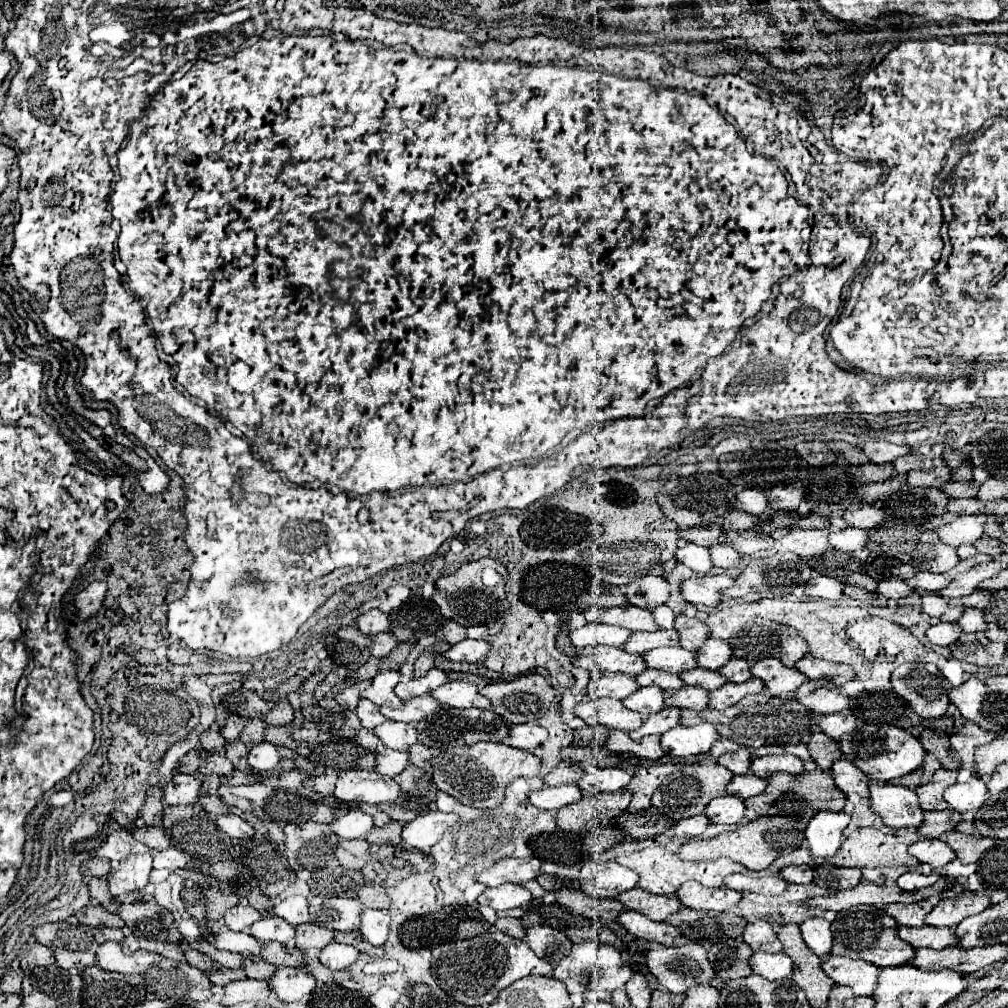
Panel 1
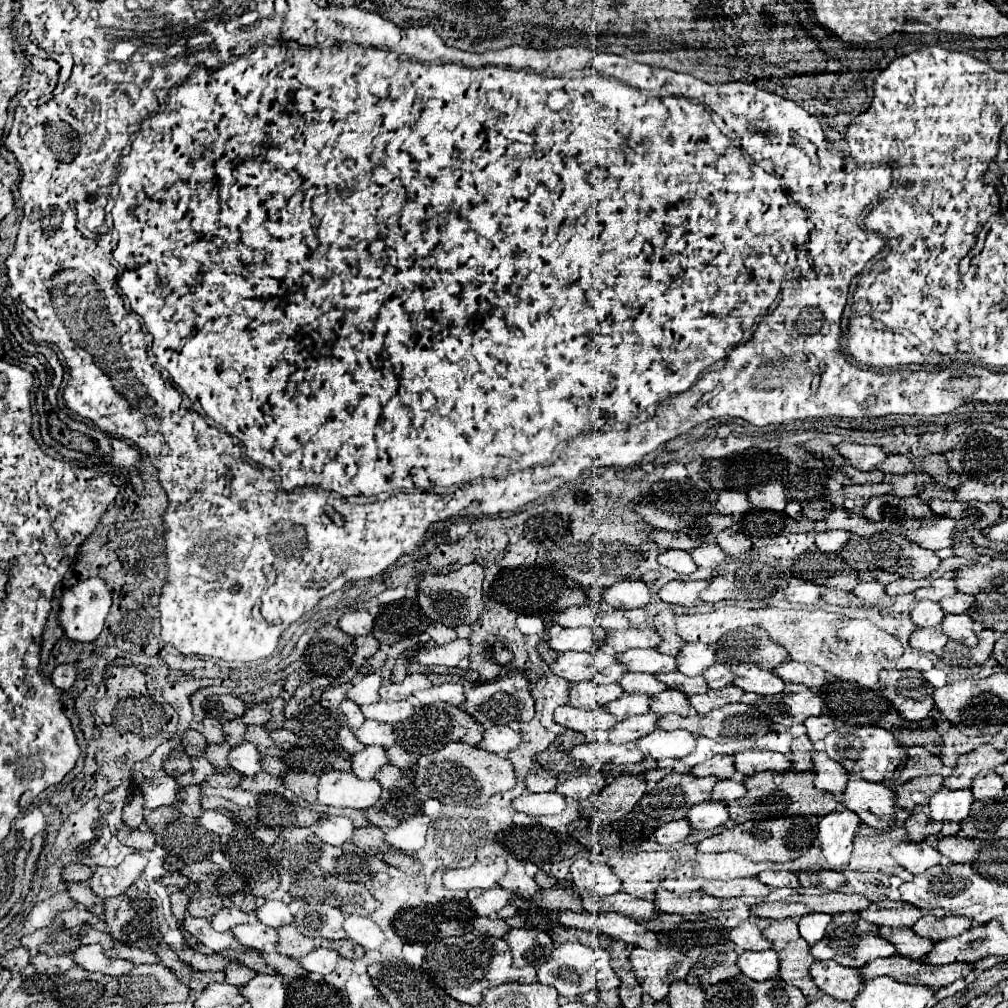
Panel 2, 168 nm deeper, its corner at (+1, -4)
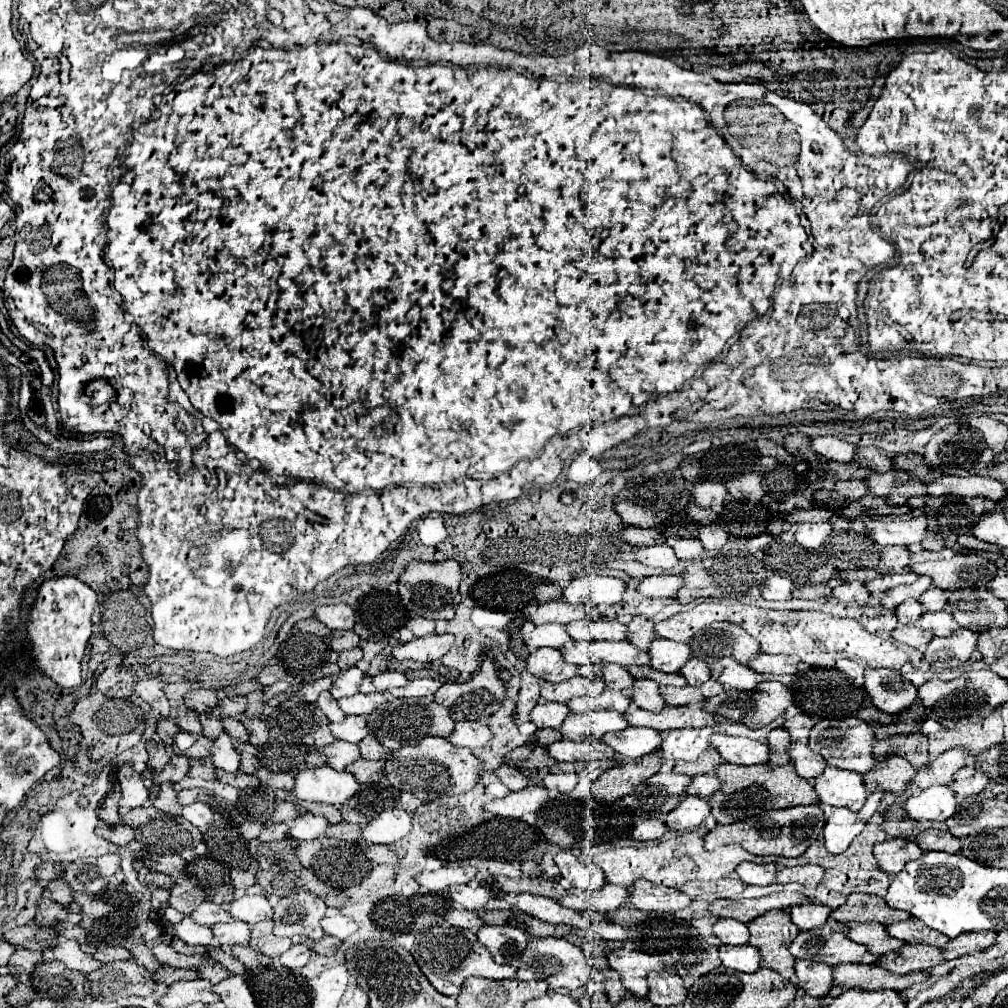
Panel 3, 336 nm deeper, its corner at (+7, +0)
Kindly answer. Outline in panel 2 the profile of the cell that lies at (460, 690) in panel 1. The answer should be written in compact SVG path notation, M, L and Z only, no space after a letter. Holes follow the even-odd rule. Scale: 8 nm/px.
M444 683L444 685L432 685L424 691L416 691L414 699L418 703L434 703L434 701L444 701L448 705L462 705L464 703L464 689L462 685L454 685L454 683Z

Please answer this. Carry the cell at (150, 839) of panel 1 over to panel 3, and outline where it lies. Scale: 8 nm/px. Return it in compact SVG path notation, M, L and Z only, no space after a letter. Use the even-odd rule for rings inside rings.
M100 825L98 835L106 837L114 845L128 845L128 839L134 839L134 829L128 825Z

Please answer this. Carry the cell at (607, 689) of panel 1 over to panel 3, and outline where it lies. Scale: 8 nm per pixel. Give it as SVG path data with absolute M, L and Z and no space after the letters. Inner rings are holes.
M572 677L564 683L544 683L542 685L542 697L546 701L556 703L568 703L574 697L580 695L600 695L604 691L606 683L602 677Z

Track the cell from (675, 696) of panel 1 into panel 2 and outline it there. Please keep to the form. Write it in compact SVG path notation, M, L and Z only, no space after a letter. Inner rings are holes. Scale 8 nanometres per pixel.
M664 689L662 693L650 697L650 709L656 715L666 715L666 713L678 713L678 715L690 715L690 705L684 693L676 689Z

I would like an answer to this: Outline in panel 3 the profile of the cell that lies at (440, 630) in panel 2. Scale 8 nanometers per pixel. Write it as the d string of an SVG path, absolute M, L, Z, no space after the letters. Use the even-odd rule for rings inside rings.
M412 617L406 627L414 633L414 637L426 637L426 635L432 635L434 629L436 629L436 623L434 621L428 621L428 619L422 619L422 617Z

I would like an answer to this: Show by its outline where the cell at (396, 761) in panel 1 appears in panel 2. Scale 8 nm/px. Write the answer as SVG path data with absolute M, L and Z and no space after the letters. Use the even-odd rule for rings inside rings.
M364 747L356 755L350 757L352 773L360 779L372 779L376 771L388 763L386 751L382 747Z

